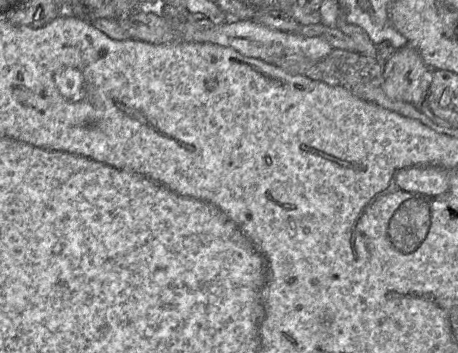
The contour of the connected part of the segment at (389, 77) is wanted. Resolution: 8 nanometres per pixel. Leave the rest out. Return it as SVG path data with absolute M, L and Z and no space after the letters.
M407 45L384 62L383 89L392 99L426 104L432 77L419 52Z

